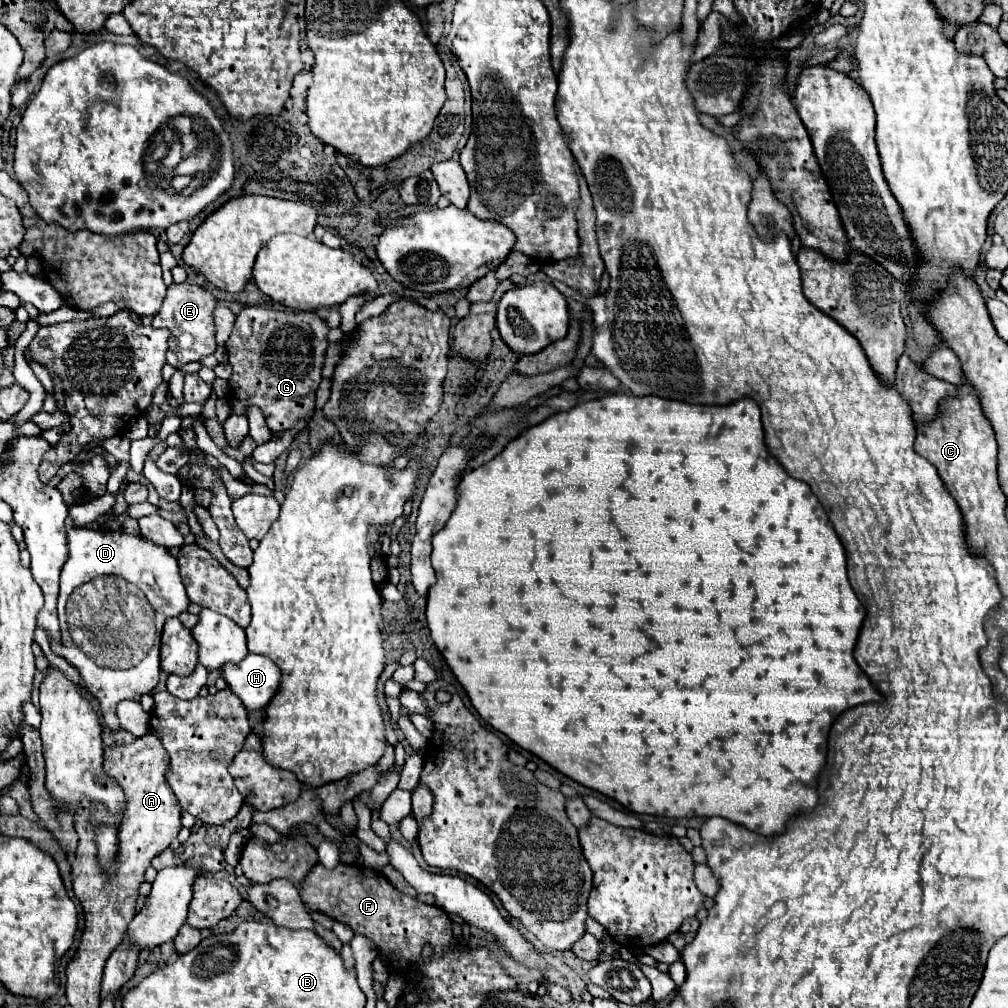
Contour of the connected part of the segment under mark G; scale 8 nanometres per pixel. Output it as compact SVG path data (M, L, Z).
M243 306L243 310L235 318L231 336L225 342L229 364L233 368L233 374L229 378L231 394L235 398L231 402L231 412L241 414L245 404L257 404L271 432L293 430L299 424L307 426L315 410L315 392L321 382L329 330L331 328L327 326L327 322L321 320L315 312L277 312L263 306Z

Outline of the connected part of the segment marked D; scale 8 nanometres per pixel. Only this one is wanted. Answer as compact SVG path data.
M71 528L67 532L67 548L69 558L61 570L61 586L73 588L93 580L101 574L115 574L131 584L135 584L145 598L151 602L157 618L157 630L161 632L161 626L165 618L179 616L187 610L189 598L185 592L185 586L179 576L177 560L169 554L167 548L153 544L151 540L145 540L143 536L129 536L123 532L97 532L97 530L79 530Z

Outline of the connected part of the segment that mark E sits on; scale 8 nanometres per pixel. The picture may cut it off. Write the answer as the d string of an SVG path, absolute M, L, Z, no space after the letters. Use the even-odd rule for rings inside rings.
M173 284L167 288L165 302L161 310L153 316L153 326L155 328L169 328L171 338L169 338L169 350L167 350L167 362L173 368L181 368L187 362L201 360L203 356L209 356L215 352L217 342L215 342L215 326L213 326L213 308L217 300L203 288L195 284Z

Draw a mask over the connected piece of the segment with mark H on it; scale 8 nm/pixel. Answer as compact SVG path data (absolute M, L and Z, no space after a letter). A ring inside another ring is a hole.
M247 654L239 664L225 664L221 672L247 710L265 708L281 684L281 670L271 658L261 654Z

